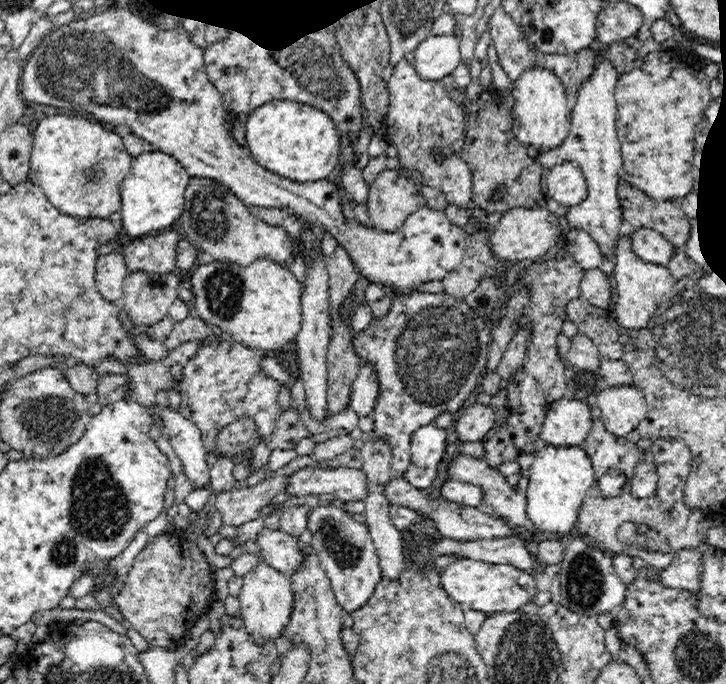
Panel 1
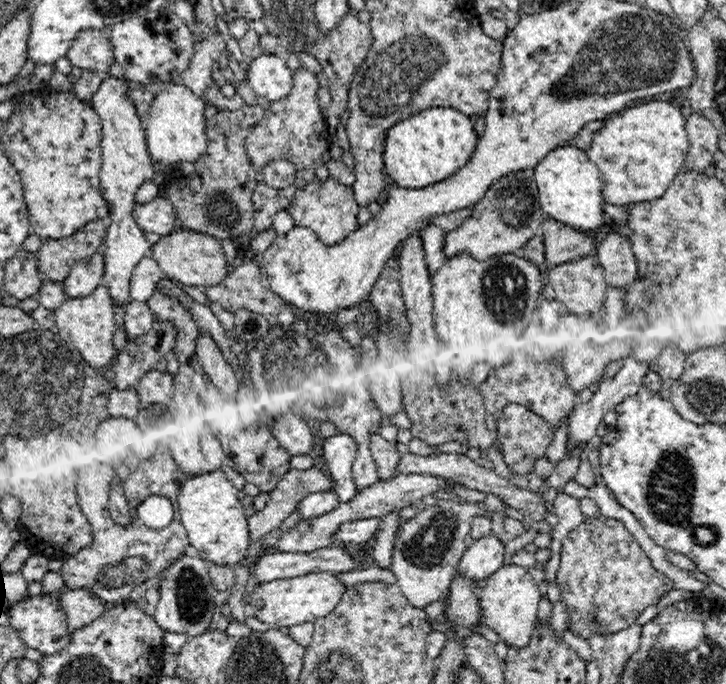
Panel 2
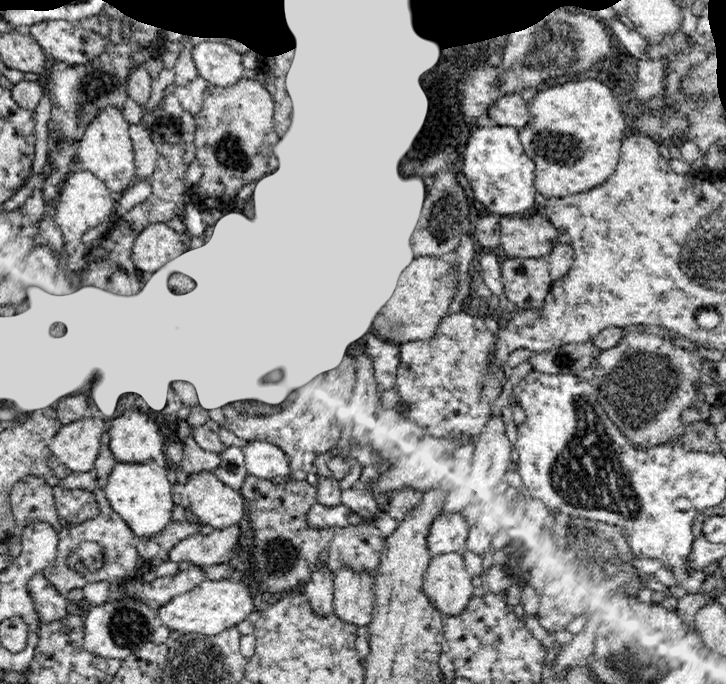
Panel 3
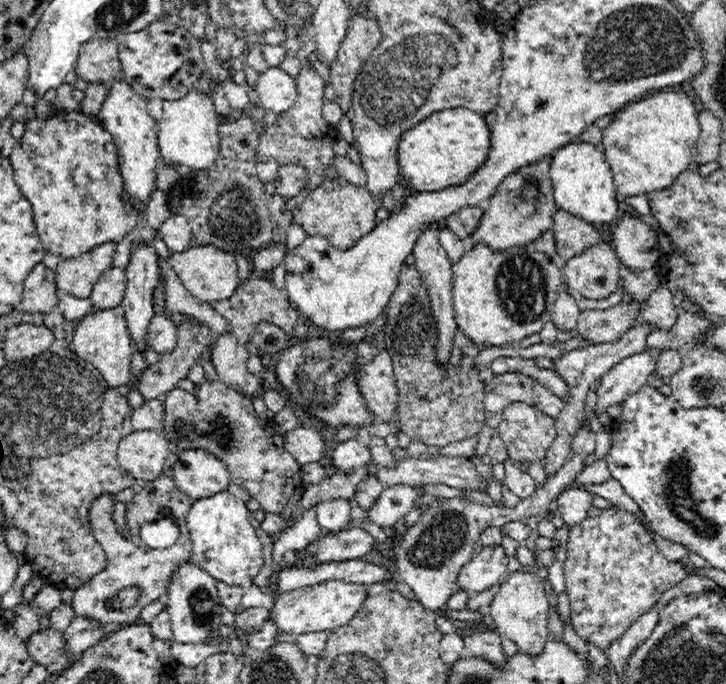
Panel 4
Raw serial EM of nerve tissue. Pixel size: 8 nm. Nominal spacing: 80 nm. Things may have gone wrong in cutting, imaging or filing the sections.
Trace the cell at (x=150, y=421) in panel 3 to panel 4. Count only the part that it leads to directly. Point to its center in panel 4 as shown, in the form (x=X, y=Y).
(x=198, y=474)

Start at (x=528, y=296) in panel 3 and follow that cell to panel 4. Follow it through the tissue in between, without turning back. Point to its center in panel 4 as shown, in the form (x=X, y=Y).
(x=595, y=274)

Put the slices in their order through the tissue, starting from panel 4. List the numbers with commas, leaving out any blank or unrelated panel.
4, 2, 1, 3

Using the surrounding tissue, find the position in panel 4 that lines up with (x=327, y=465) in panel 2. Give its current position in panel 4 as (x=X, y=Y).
(x=334, y=476)

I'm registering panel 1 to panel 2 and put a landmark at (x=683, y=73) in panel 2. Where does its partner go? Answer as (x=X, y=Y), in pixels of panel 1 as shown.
(x=29, y=91)

